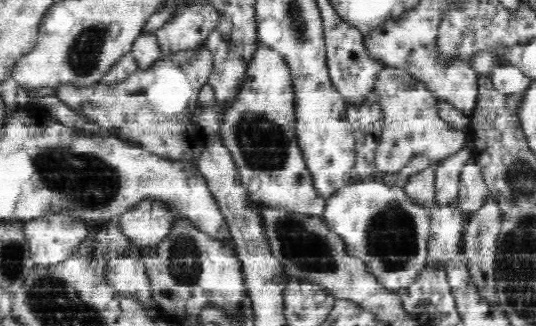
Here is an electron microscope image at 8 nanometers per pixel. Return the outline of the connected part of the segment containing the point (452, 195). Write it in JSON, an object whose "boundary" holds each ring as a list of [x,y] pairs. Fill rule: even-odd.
{"boundary":[[[459,149],[451,157],[437,163],[435,170],[435,201],[433,207],[454,205],[458,200],[460,171],[466,165],[472,153],[469,149]]]}

